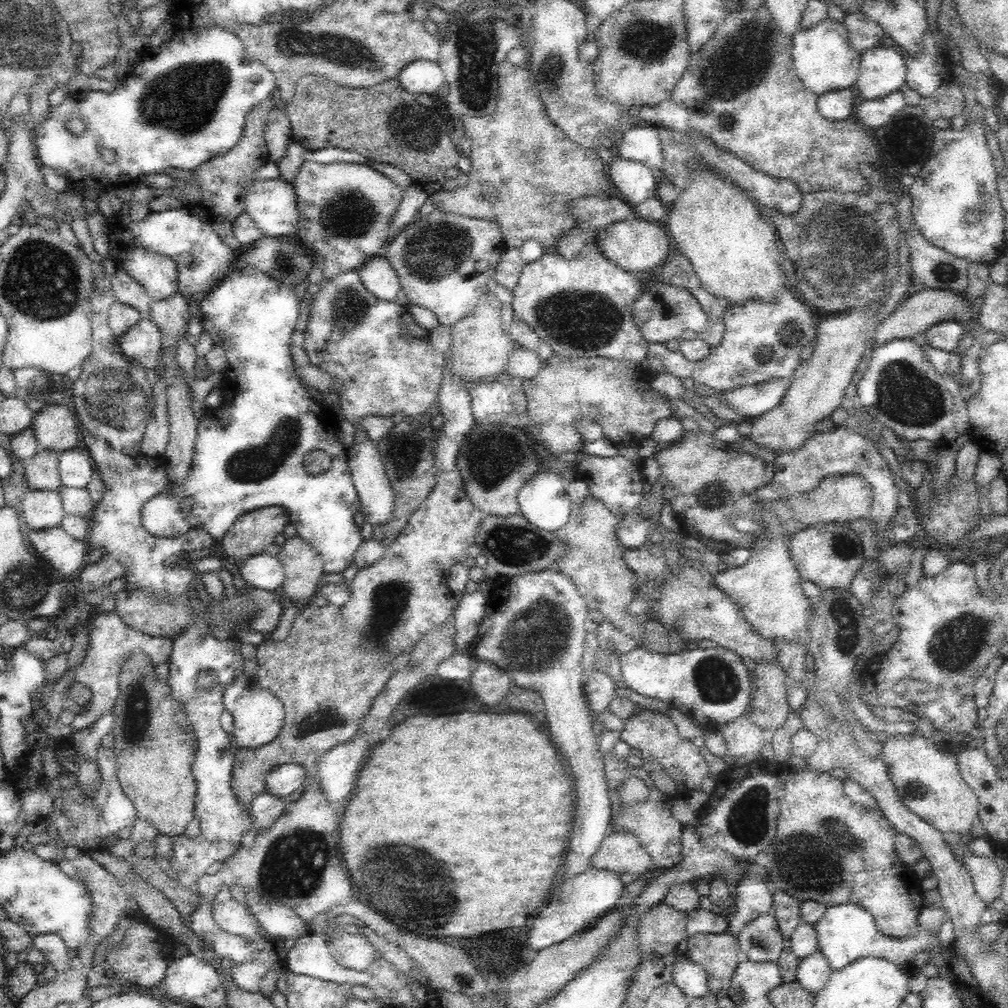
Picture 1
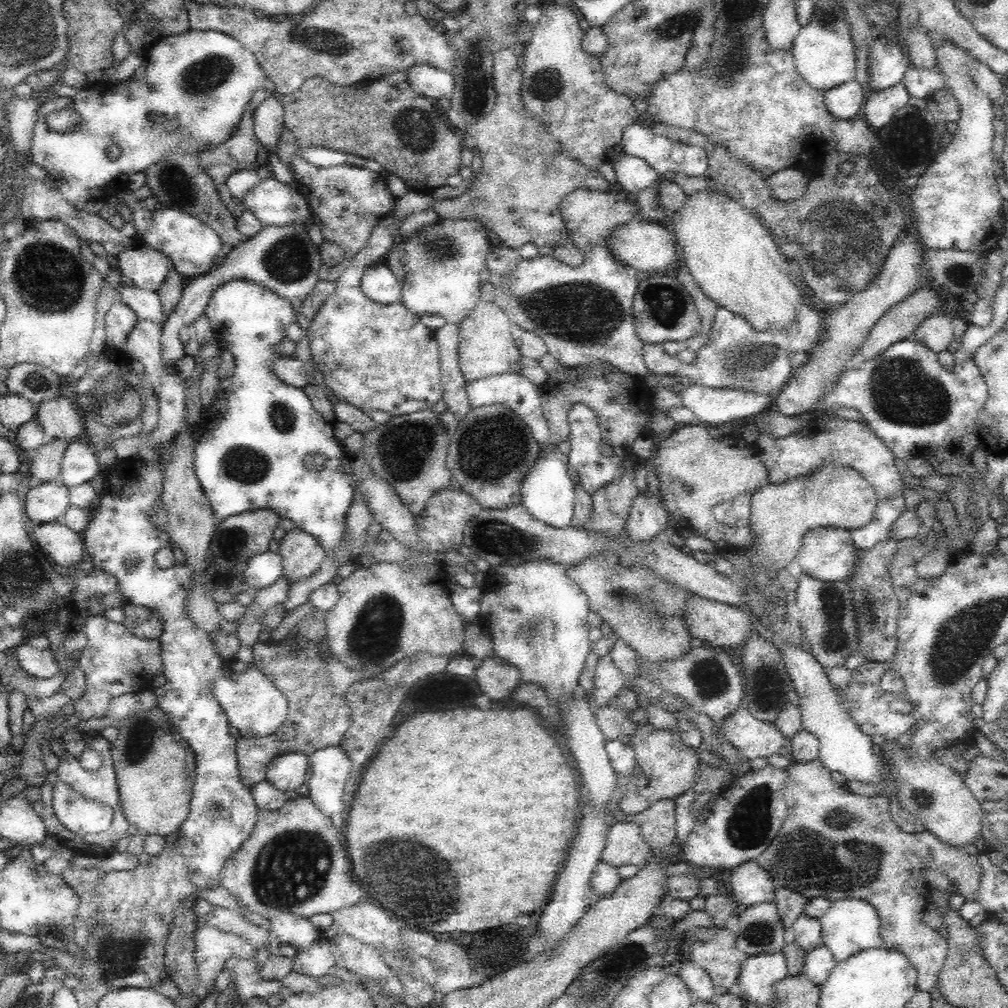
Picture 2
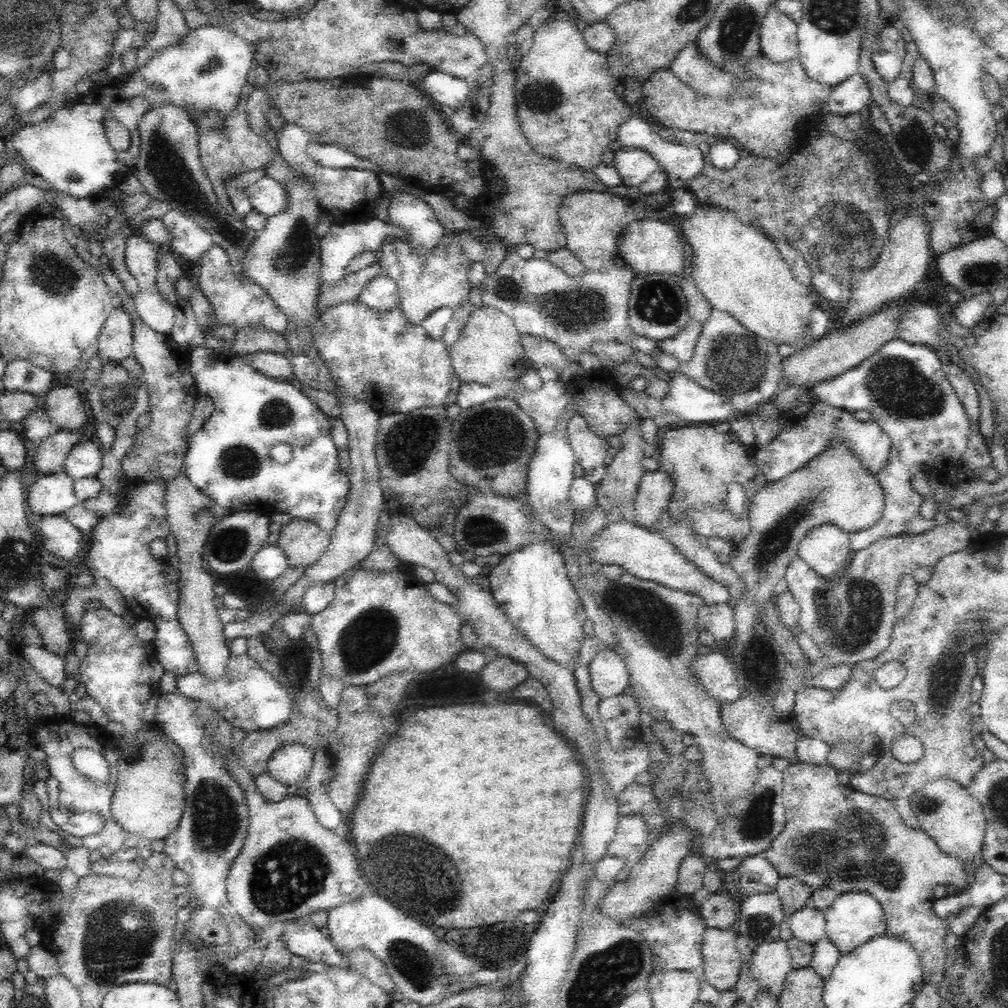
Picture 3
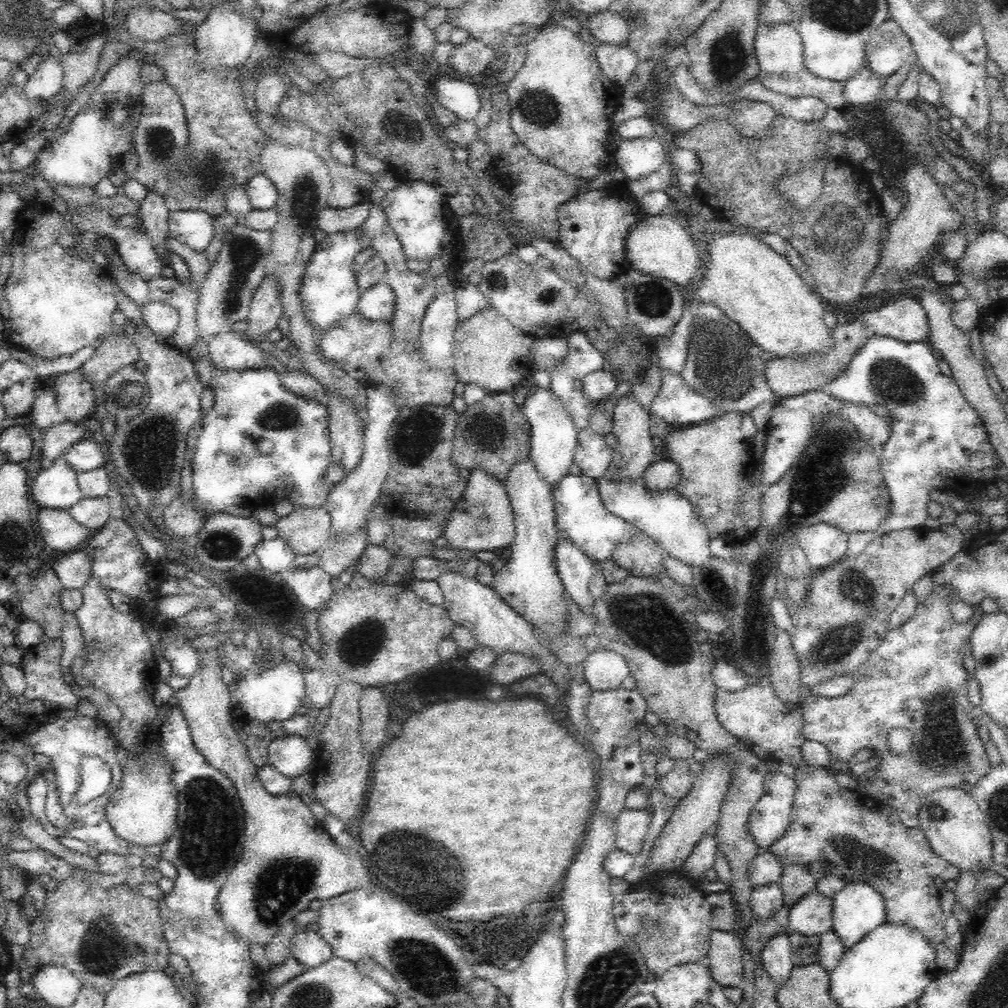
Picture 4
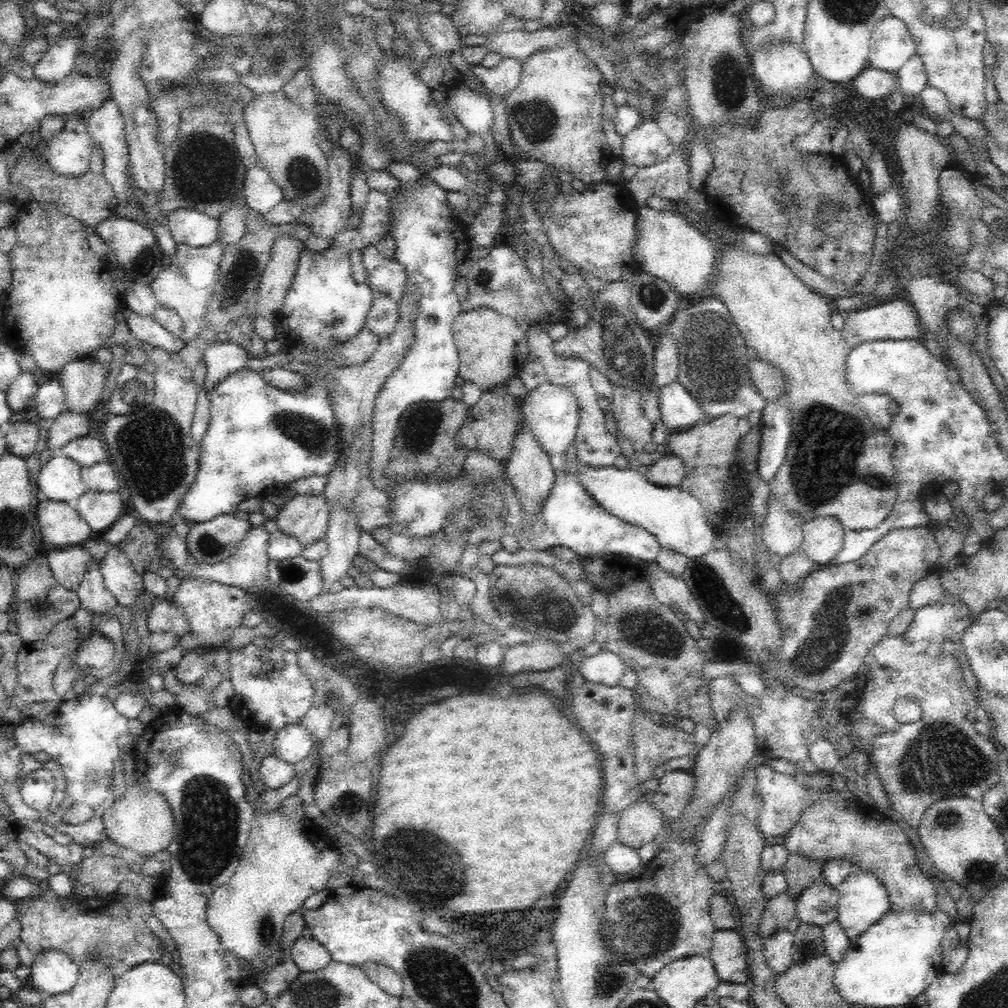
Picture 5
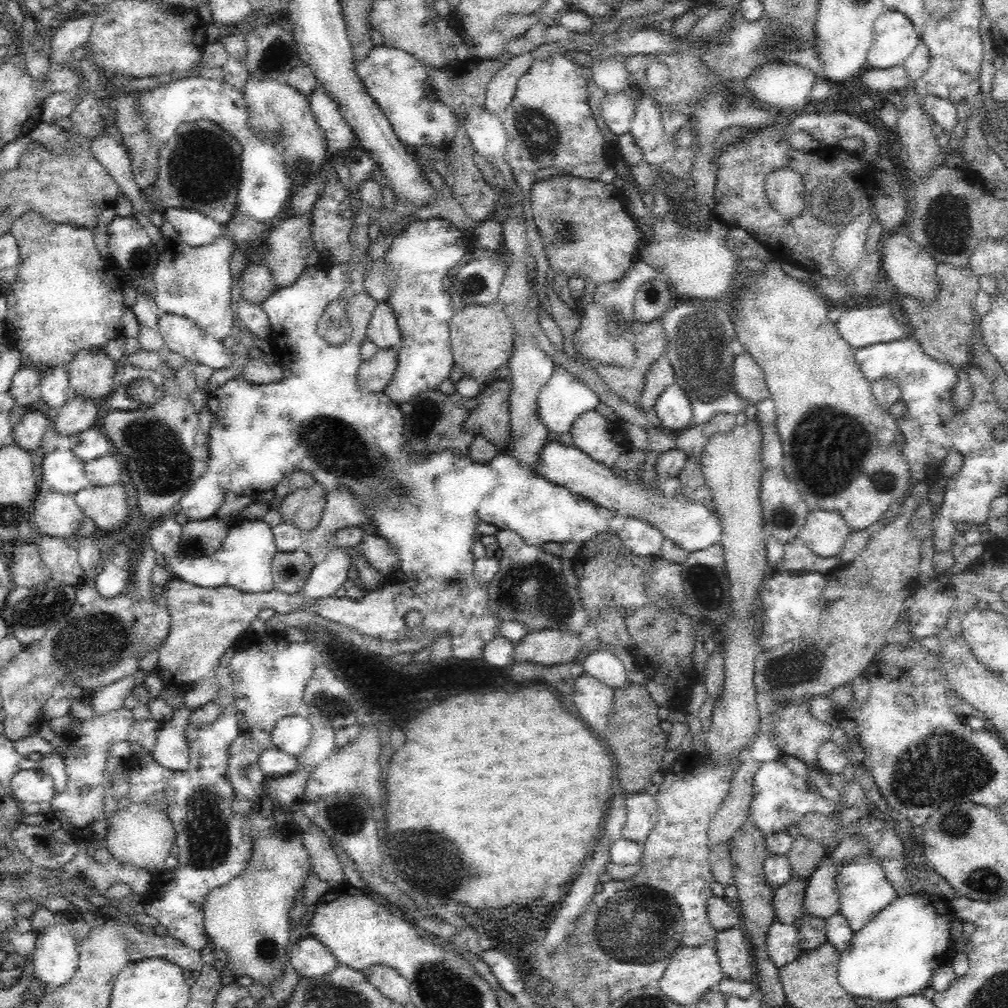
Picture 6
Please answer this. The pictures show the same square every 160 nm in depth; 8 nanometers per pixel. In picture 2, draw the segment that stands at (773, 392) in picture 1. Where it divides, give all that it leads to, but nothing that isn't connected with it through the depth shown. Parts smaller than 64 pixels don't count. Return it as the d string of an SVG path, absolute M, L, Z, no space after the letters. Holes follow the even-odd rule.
M699 385L688 386L681 392L681 406L694 412L695 422L699 424L724 424L724 422L732 422L737 418L758 416L762 412L767 412L773 400L772 394L758 394L732 388L700 387Z

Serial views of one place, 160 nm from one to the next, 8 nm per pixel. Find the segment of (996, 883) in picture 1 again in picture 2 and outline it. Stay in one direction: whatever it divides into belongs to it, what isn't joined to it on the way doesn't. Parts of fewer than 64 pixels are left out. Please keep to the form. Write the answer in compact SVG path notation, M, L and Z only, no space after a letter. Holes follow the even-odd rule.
M819 759L810 763L792 762L786 769L788 784L784 788L784 800L788 814L778 836L758 856L757 864L766 869L776 888L788 887L809 899L822 897L831 901L851 898L866 900L878 913L883 946L902 952L908 958L917 970L918 990L932 990L947 957L947 939L922 921L924 908L931 898L926 872L936 869L945 874L966 901L976 901L983 873L982 867L978 865L979 856L970 856L964 846L942 842L928 830L919 833L904 832L891 816L888 799L884 796L867 798L854 795L844 785L839 786L832 780L832 771Z

